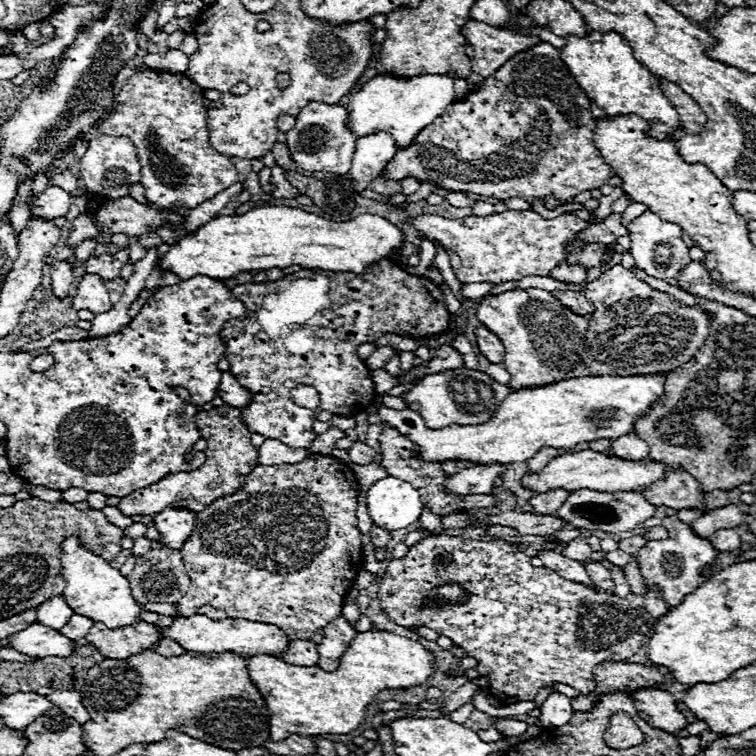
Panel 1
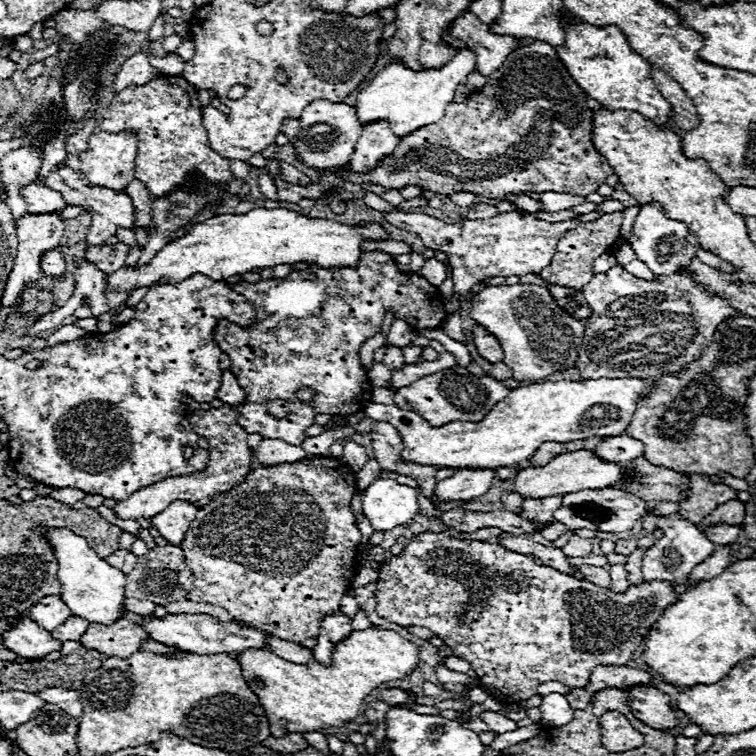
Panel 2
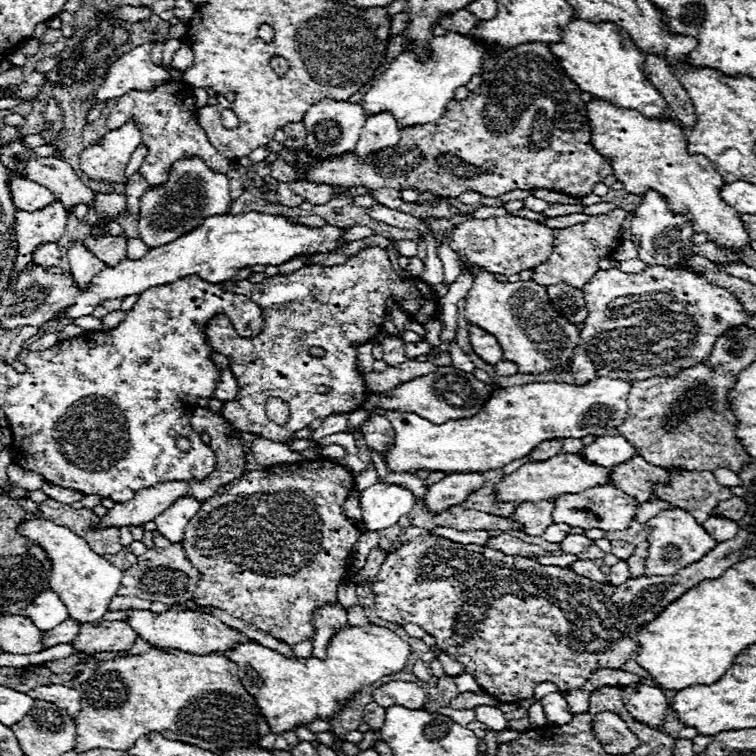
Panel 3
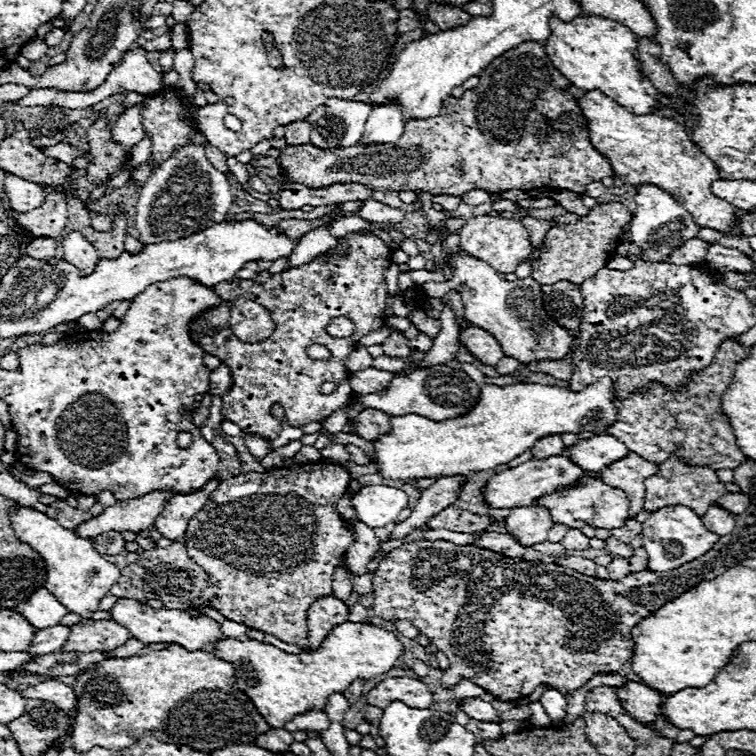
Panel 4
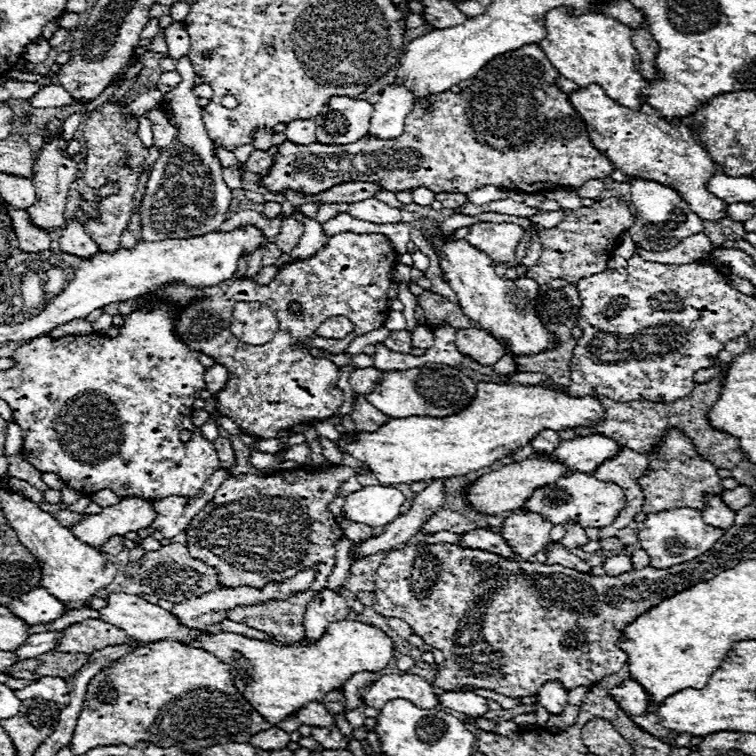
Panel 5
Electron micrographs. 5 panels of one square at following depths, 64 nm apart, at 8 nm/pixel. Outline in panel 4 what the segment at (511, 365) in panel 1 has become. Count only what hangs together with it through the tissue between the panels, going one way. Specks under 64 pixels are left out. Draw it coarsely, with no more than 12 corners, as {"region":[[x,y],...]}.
{"region":[[462,250],[440,298],[458,290],[464,318],[526,364],[562,358],[572,332],[548,318],[542,286],[506,282]]}

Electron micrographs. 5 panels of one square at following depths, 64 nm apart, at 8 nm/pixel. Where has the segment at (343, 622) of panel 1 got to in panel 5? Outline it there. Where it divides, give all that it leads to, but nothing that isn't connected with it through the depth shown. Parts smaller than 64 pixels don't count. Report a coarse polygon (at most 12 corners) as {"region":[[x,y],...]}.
{"region":[[324,588],[306,606],[302,624],[312,642],[330,622],[350,614],[338,592]]}

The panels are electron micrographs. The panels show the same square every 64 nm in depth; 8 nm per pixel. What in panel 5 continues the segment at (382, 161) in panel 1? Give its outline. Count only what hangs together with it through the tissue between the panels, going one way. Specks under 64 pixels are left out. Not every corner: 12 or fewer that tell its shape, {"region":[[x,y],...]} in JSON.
{"region":[[396,82],[380,92],[368,132],[390,140],[404,132],[414,92]]}

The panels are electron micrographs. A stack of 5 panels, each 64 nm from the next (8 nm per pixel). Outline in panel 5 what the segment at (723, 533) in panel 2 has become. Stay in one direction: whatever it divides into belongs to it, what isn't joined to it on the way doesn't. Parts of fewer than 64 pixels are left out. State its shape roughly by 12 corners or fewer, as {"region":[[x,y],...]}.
{"region":[[706,496],[702,518],[728,530],[736,512],[720,496]]}

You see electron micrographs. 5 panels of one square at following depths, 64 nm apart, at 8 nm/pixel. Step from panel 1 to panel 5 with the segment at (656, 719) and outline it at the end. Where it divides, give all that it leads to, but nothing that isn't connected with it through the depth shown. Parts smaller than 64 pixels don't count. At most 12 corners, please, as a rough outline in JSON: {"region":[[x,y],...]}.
{"region":[[638,682],[610,688],[624,712],[648,714],[648,694]]}

